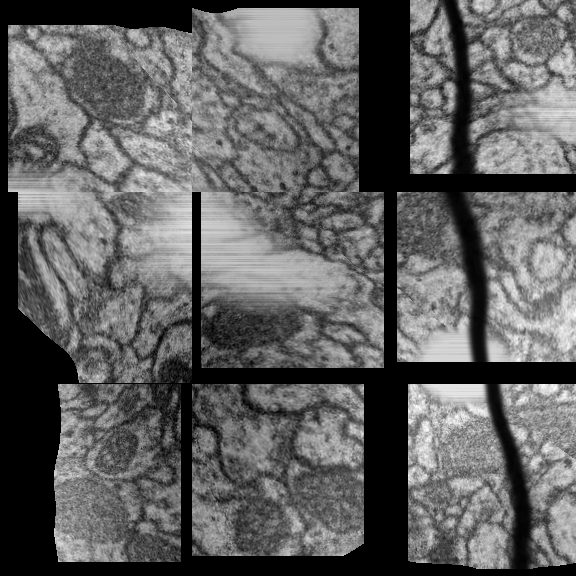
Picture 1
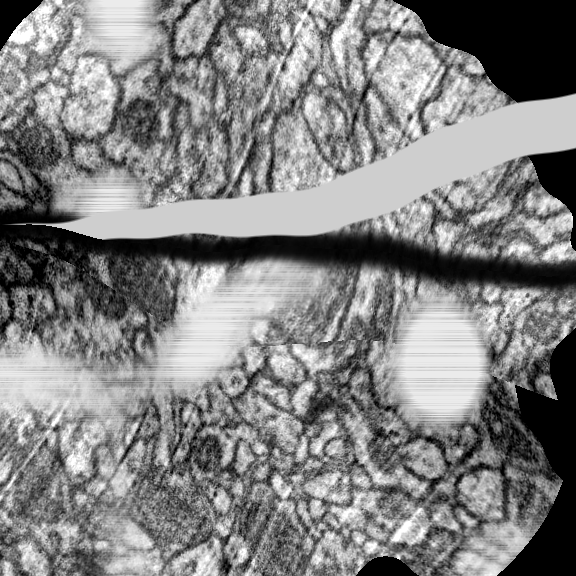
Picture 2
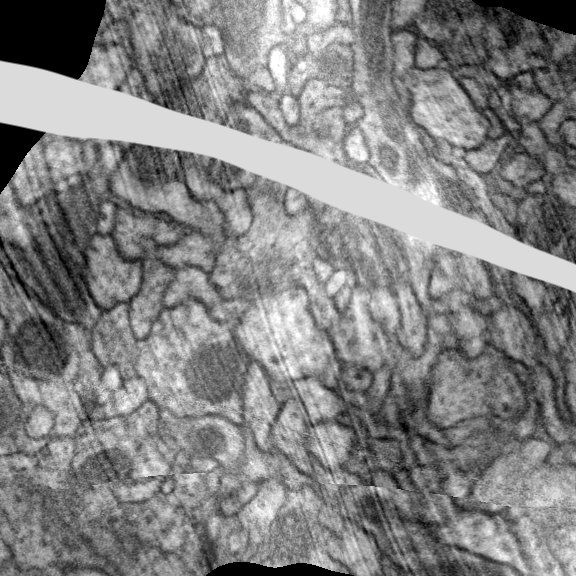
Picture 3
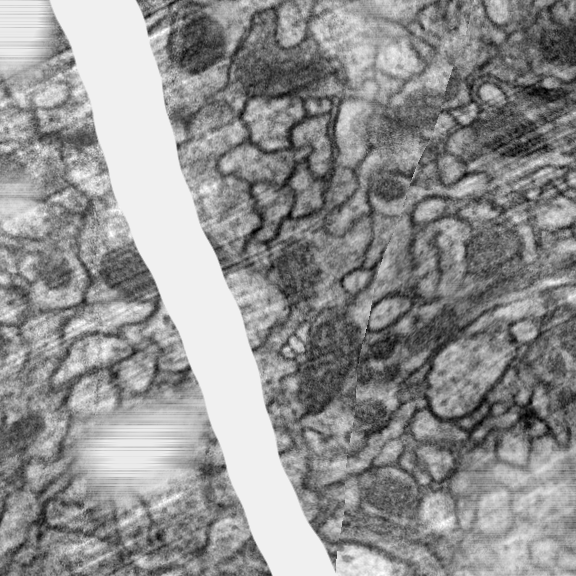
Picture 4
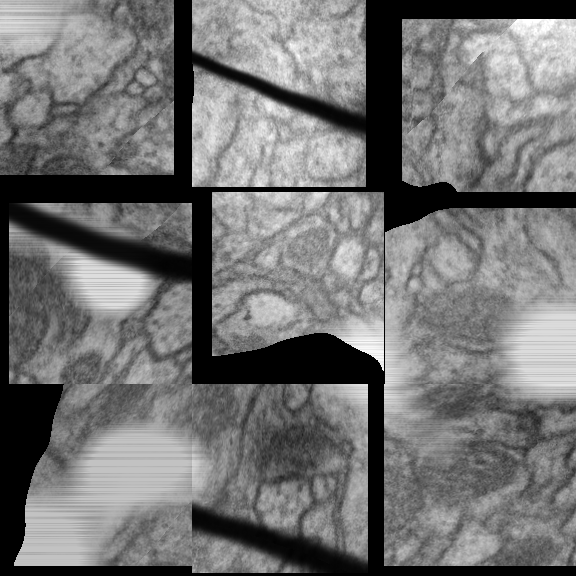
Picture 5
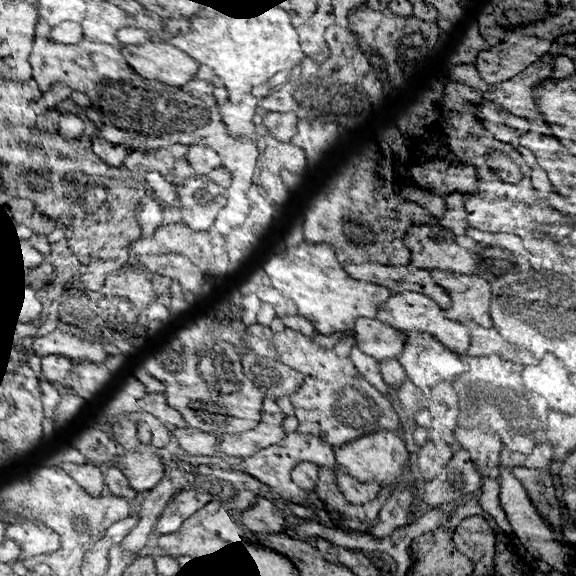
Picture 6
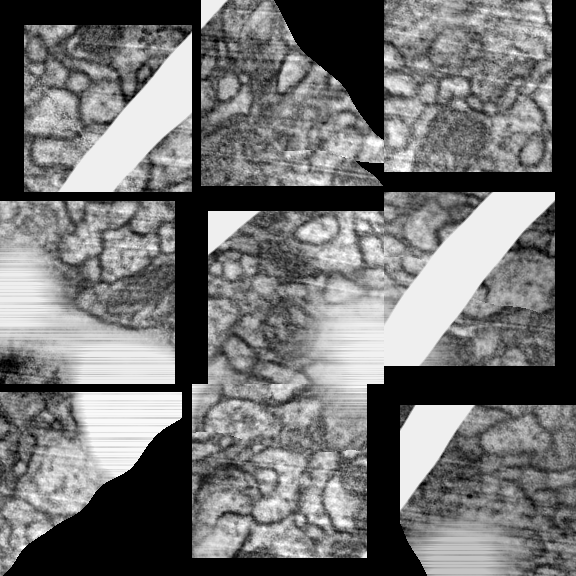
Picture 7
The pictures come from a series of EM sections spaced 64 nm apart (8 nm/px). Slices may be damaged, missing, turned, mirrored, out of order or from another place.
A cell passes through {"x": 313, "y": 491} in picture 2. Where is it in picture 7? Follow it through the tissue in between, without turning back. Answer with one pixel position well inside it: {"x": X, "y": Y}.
{"x": 340, "y": 148}

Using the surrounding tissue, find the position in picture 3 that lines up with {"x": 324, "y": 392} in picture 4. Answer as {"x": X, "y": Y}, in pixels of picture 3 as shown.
{"x": 387, "y": 249}

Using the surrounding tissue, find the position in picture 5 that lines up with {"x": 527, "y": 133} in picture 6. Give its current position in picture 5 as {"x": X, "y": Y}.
{"x": 265, "y": 113}

